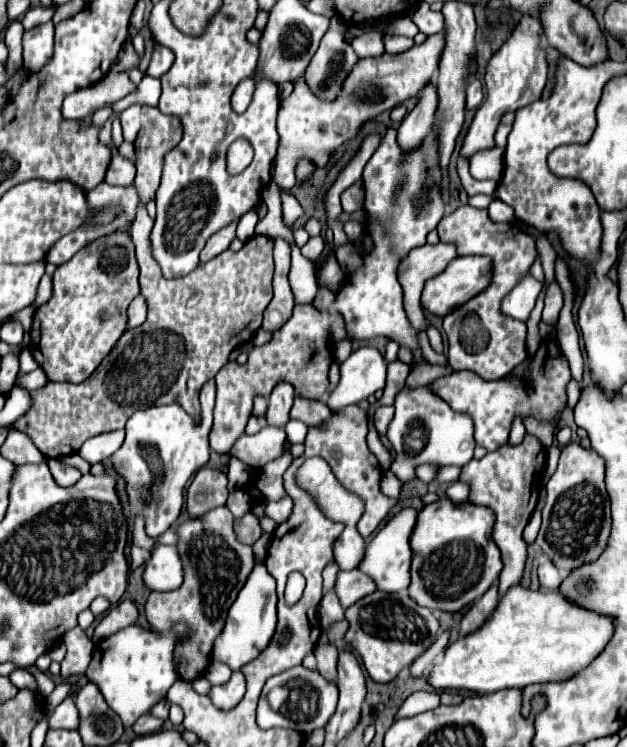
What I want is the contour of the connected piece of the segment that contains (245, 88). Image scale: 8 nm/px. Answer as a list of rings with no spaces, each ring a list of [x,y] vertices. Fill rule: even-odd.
[[[245,79],[233,93],[231,97],[231,105],[237,113],[243,113],[247,109],[247,105],[251,103],[251,95],[253,95],[253,89],[255,89],[255,81],[253,79]]]

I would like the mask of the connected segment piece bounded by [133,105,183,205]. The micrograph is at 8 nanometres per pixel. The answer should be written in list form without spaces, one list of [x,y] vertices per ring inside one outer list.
[[[143,105],[143,113],[141,113],[141,131],[137,135],[135,141],[135,165],[137,165],[137,177],[133,181],[133,187],[137,189],[139,195],[139,203],[147,205],[151,199],[155,199],[155,191],[159,189],[161,183],[161,171],[163,171],[163,159],[167,155],[167,151],[175,149],[179,139],[183,133],[183,125],[177,117],[165,115],[161,113],[157,107],[149,107]]]

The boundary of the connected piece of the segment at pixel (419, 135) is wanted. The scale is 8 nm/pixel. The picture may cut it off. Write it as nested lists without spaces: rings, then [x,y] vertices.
[[[427,83],[423,93],[419,93],[419,101],[411,113],[405,115],[397,129],[397,141],[405,151],[411,151],[423,143],[423,139],[431,131],[431,121],[435,119],[435,111],[439,105],[439,95],[435,83]]]

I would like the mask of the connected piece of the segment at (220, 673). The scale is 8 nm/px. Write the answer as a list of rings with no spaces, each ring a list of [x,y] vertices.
[[[211,661],[211,667],[207,669],[207,677],[211,685],[221,685],[221,683],[227,683],[227,679],[231,679],[231,669],[225,665],[225,663],[219,663],[219,661]]]

